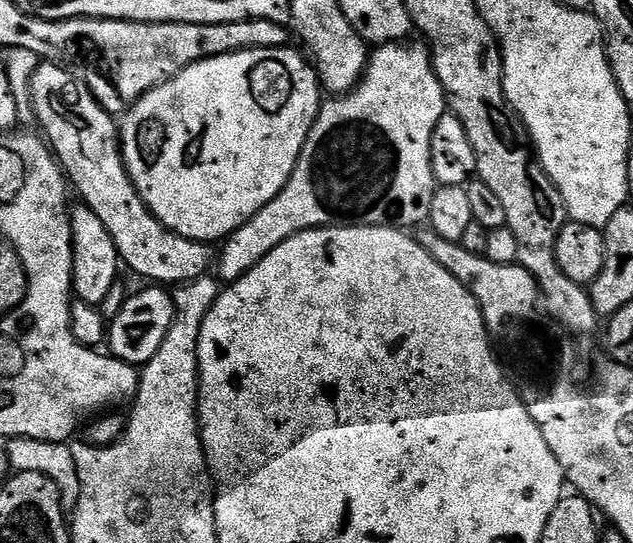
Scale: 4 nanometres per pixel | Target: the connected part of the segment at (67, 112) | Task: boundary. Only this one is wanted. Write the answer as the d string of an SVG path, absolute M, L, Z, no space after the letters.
M44 61L37 68L31 81L31 108L34 121L39 121L40 128L38 129L42 137L59 161L64 174L67 175L70 189L74 193L76 190L79 193L78 201L89 207L101 219L101 224L105 224L109 236L113 236L113 244L126 269L128 266L133 273L148 278L147 282L151 284L192 282L204 277L210 271L207 270L210 266L212 269L213 250L208 243L177 236L151 215L123 163L123 151L119 144L119 126L116 119L91 95L90 88L80 81L68 67L57 62Z

